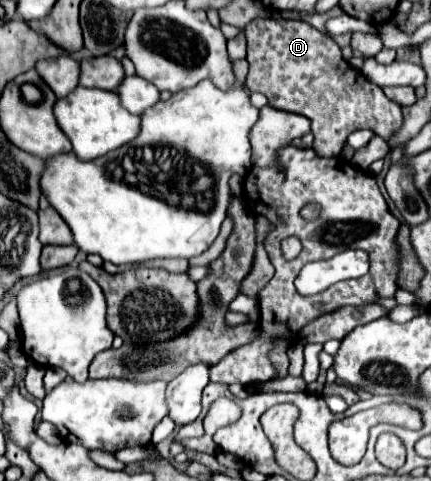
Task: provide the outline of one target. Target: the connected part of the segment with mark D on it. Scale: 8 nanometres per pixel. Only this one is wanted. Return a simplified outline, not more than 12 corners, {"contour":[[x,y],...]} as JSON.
{"contour":[[309,22],[245,26],[247,88],[311,120],[339,156],[367,128],[391,140],[401,106]]}

